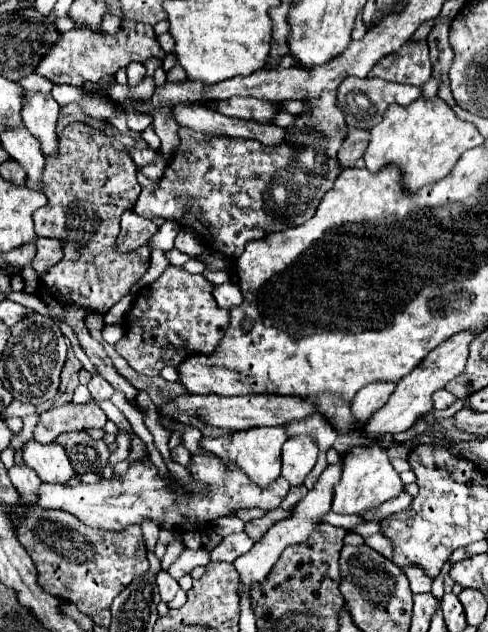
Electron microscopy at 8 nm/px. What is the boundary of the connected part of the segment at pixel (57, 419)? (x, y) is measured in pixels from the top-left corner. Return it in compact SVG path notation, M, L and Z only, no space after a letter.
M63 404L41 414L39 424L35 426L33 440L39 444L51 444L61 432L75 432L85 428L103 428L107 414L95 404Z

